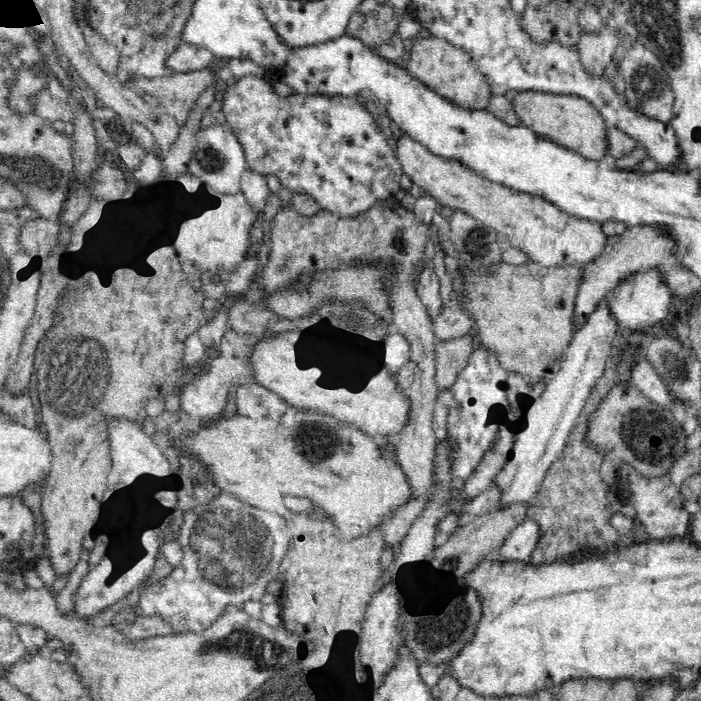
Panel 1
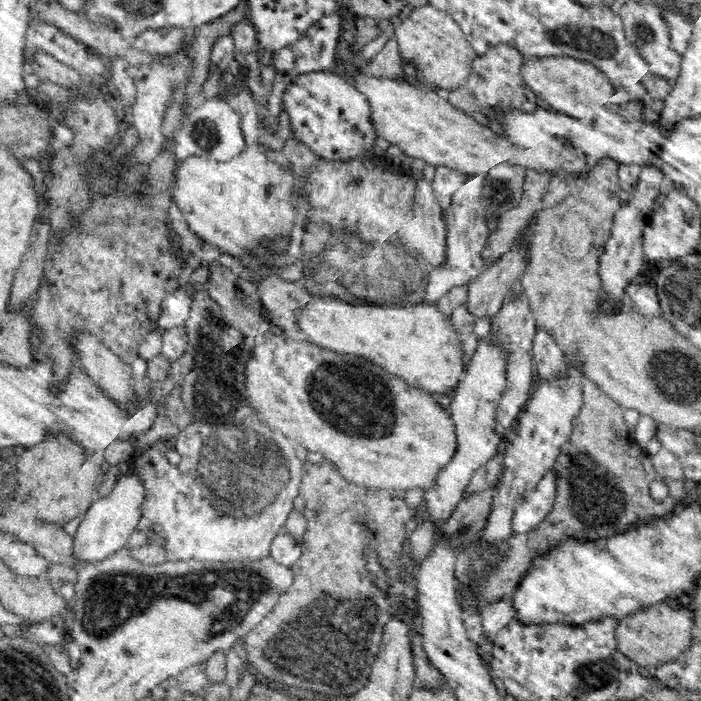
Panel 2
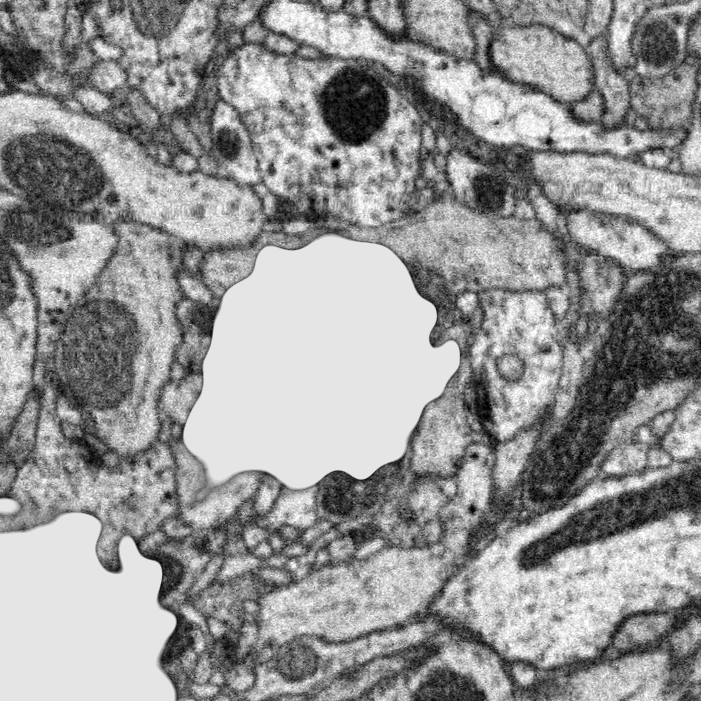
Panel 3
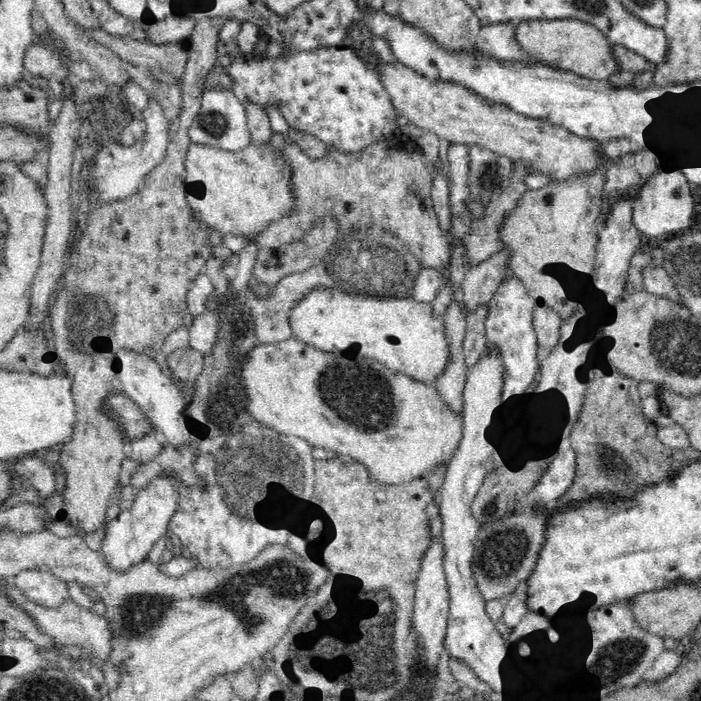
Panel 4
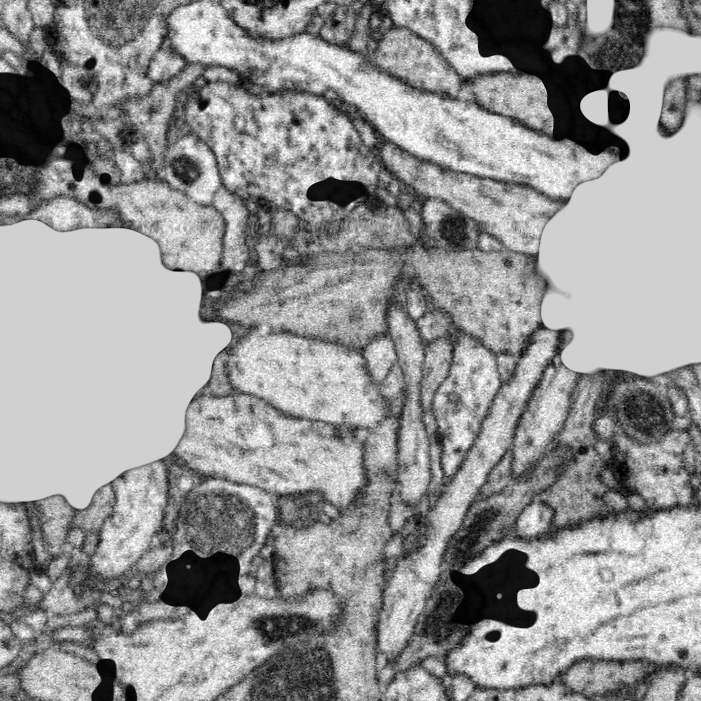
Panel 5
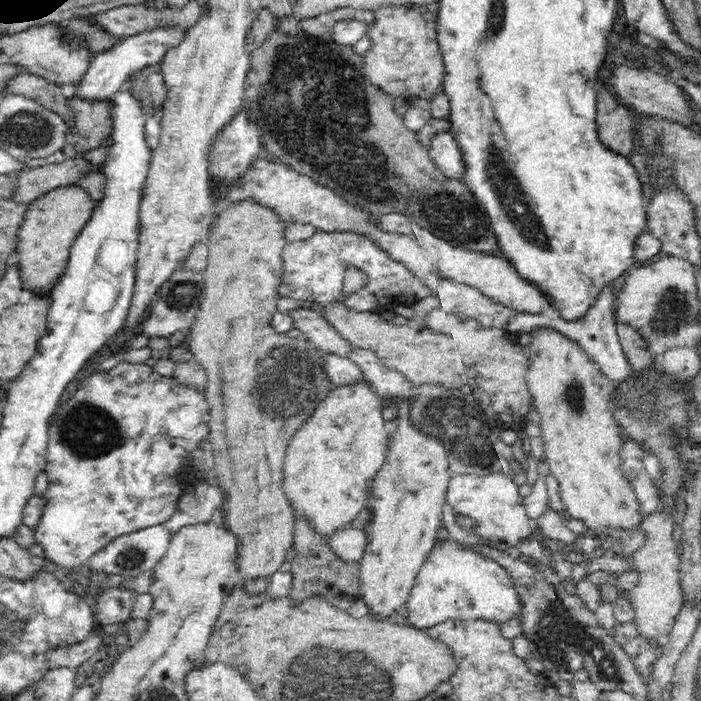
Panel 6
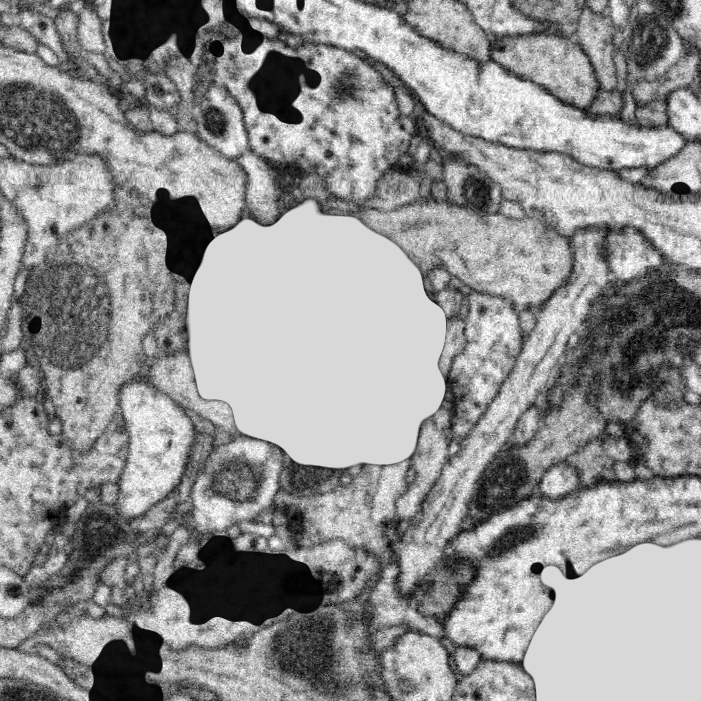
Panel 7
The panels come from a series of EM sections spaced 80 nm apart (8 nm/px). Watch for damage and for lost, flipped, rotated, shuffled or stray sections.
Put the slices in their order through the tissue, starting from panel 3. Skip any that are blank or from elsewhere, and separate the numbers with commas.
3, 6, 7, 5, 1, 4, 2

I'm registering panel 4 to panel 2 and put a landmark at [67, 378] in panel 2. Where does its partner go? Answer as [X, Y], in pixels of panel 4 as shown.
[96, 379]

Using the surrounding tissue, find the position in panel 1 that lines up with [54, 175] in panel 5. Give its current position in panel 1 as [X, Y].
[93, 185]

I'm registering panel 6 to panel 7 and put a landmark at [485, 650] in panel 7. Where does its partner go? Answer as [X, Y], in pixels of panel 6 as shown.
[629, 226]

